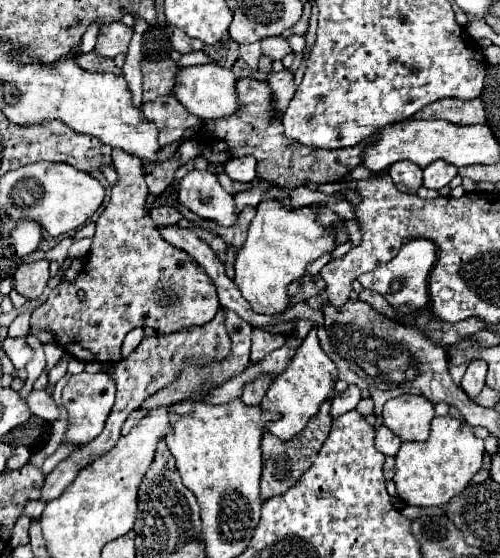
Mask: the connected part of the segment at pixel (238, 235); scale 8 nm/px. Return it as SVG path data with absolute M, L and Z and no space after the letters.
M245 208L241 214L239 214L239 220L235 226L230 227L216 227L216 228L206 228L217 236L221 236L225 240L227 246L231 246L235 252L243 246L243 240L245 240L245 234L247 234L247 228L251 224L255 216L255 208Z

